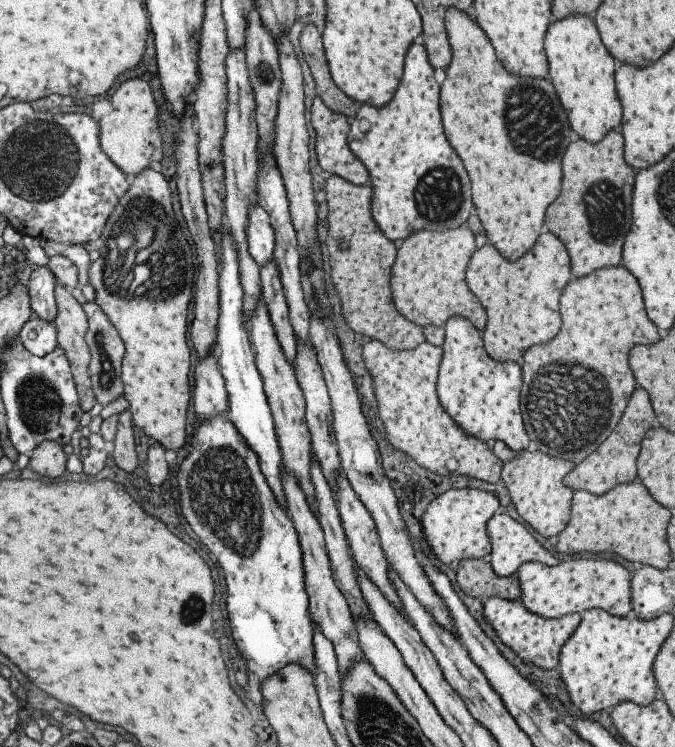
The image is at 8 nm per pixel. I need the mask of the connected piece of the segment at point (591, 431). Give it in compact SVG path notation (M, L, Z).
M621 264L616 267L603 267L597 271L591 271L585 275L585 278L581 280L571 280L567 286L565 286L565 292L561 294L559 298L559 314L561 314L561 330L559 334L549 342L549 344L543 344L543 346L533 346L529 348L529 352L525 352L523 358L523 366L521 366L521 376L523 376L523 382L521 385L521 398L519 398L519 408L521 411L522 421L524 424L525 432L531 441L532 449L539 450L543 454L566 460L578 465L585 456L589 456L593 452L593 448L597 448L605 436L609 436L609 432L615 428L617 420L621 418L621 412L635 388L635 380L627 368L627 352L635 346L635 344L655 344L659 340L657 336L657 328L649 322L649 318L645 316L645 310L643 310L643 302L641 302L641 290L635 277Z

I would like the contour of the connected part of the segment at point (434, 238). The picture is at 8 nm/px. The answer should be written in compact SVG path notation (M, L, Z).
M465 226L449 232L417 231L405 237L397 244L389 277L390 293L397 312L421 328L441 327L452 316L463 316L477 330L483 330L485 312L463 280L463 272L473 252L473 234Z

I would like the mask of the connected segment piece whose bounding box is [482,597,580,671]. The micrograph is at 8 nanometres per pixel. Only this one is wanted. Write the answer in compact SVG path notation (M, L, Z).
M491 597L483 601L482 613L486 623L493 632L496 632L505 646L508 646L523 662L544 671L557 669L560 648L573 634L580 621L580 615L577 613L556 619L542 619L529 612L519 600L508 601L499 597Z

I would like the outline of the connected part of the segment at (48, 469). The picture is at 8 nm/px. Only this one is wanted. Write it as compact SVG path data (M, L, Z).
M42 440L31 452L29 466L49 478L61 476L66 469L66 455L55 441Z

